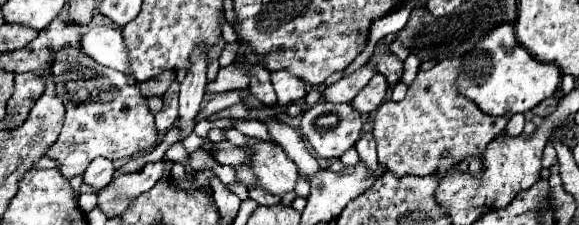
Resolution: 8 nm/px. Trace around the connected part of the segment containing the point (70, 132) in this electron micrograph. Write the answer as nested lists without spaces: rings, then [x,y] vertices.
[[[88,57],[58,59],[52,67],[56,77],[56,93],[66,103],[66,119],[60,139],[48,149],[48,157],[60,163],[60,173],[66,179],[84,175],[88,163],[96,157],[128,159],[136,153],[148,151],[158,143],[158,129],[154,115],[148,109],[144,95],[136,85],[130,85],[126,75],[100,67]]]

